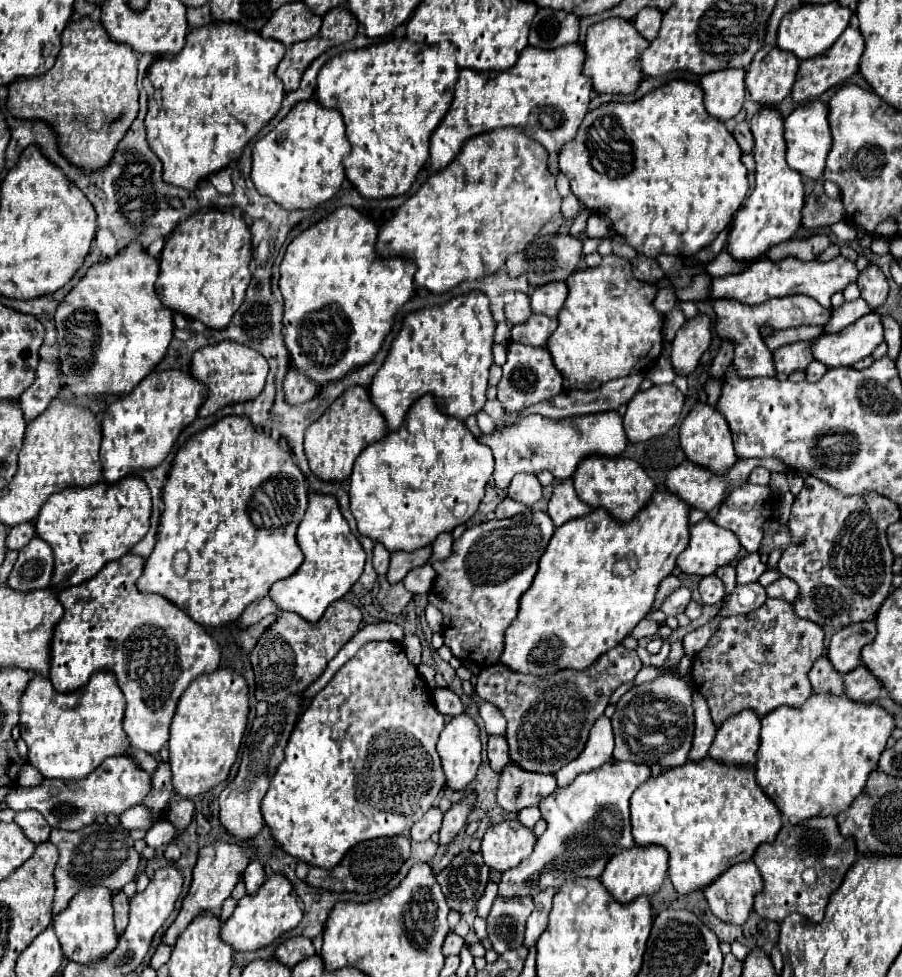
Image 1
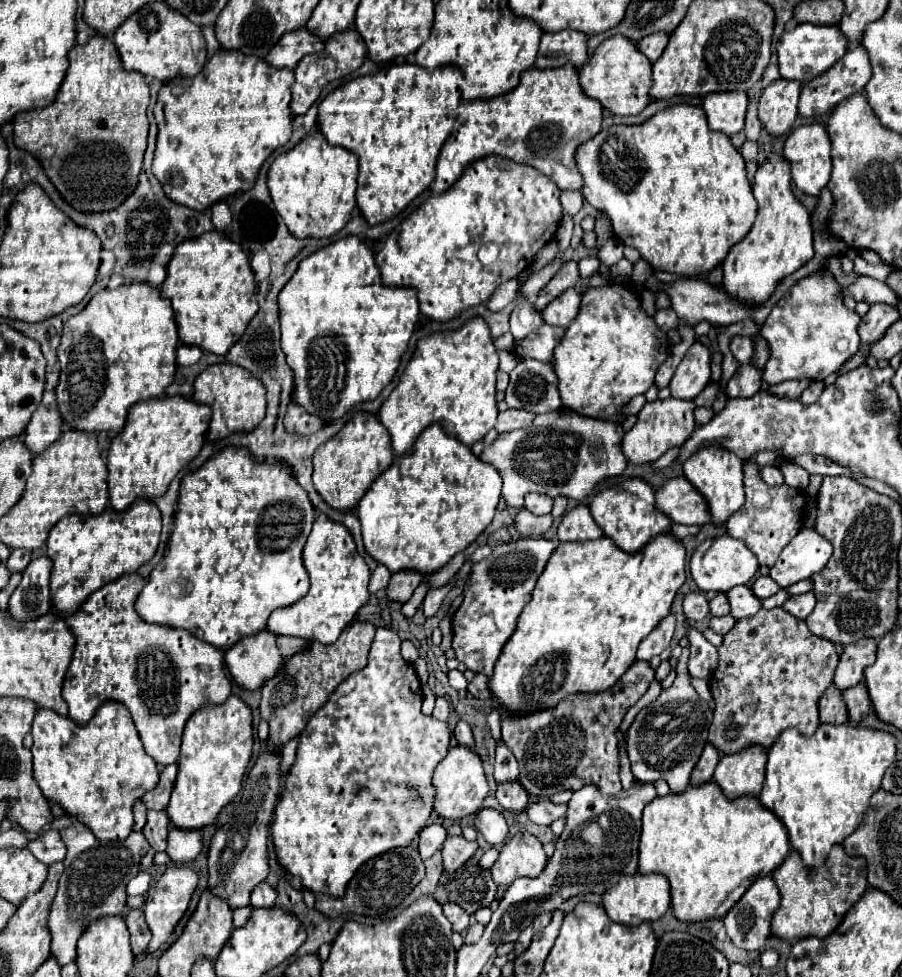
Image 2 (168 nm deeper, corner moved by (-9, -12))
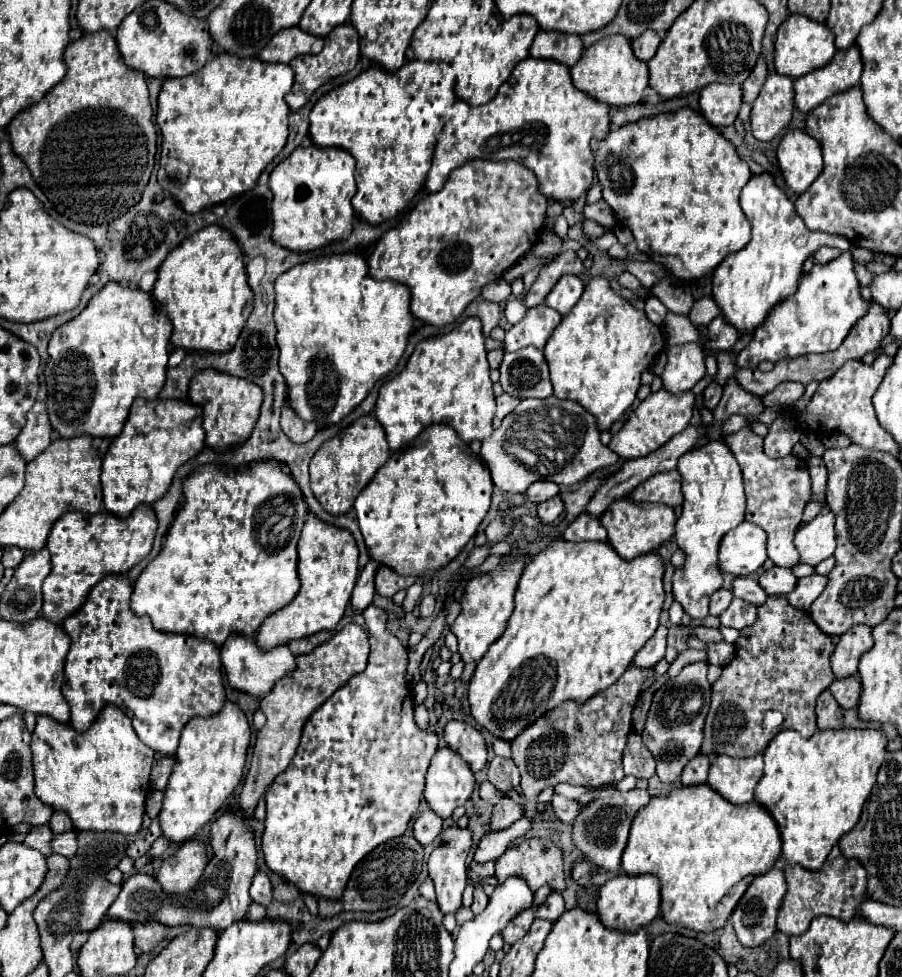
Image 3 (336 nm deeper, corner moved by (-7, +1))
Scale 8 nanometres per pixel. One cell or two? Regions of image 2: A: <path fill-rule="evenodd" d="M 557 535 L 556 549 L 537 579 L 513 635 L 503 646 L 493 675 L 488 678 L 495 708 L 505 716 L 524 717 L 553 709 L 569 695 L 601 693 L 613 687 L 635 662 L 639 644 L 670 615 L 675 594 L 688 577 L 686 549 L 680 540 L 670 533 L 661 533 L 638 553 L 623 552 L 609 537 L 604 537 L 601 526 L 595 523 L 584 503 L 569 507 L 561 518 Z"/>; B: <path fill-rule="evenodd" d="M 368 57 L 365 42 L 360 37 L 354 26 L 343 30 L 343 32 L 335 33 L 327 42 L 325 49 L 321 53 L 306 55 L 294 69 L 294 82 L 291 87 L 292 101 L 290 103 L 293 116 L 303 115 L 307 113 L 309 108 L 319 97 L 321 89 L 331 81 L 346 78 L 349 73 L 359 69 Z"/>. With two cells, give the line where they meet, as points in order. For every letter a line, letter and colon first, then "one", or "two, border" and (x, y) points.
A: two, border (603, 536), (592, 540), (560, 541), (558, 543)
B: one

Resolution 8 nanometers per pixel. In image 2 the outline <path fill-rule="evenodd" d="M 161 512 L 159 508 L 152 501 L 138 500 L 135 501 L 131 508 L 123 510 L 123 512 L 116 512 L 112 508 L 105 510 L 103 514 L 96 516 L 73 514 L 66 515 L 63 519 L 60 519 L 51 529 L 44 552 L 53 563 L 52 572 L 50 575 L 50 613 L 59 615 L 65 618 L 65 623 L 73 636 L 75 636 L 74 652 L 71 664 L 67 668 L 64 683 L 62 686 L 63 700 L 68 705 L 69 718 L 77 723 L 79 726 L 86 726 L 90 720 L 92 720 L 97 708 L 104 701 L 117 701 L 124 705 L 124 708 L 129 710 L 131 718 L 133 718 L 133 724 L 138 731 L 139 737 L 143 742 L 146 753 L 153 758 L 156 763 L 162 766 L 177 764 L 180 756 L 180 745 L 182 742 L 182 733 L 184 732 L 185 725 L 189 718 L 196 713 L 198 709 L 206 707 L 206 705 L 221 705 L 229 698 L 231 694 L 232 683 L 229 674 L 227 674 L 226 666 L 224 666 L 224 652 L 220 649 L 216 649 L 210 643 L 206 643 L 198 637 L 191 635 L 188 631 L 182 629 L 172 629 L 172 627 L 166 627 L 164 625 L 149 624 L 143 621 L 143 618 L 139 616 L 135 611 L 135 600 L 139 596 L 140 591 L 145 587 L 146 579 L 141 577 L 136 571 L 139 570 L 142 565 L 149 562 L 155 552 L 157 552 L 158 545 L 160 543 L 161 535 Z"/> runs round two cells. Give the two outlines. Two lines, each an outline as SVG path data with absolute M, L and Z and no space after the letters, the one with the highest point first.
M135 501L131 508L116 512L112 508L96 516L73 514L60 519L51 529L44 552L53 563L50 575L50 613L67 618L80 609L92 593L121 575L136 572L157 552L161 535L161 512L152 501Z
M137 572L121 575L92 593L80 609L65 618L67 627L75 636L75 644L63 681L62 696L68 705L69 718L79 726L86 726L104 701L122 703L133 718L146 753L159 765L167 766L177 764L179 760L182 733L188 719L206 705L221 705L227 701L232 695L232 683L224 666L222 650L188 631L143 621L134 605L145 584L146 579Z

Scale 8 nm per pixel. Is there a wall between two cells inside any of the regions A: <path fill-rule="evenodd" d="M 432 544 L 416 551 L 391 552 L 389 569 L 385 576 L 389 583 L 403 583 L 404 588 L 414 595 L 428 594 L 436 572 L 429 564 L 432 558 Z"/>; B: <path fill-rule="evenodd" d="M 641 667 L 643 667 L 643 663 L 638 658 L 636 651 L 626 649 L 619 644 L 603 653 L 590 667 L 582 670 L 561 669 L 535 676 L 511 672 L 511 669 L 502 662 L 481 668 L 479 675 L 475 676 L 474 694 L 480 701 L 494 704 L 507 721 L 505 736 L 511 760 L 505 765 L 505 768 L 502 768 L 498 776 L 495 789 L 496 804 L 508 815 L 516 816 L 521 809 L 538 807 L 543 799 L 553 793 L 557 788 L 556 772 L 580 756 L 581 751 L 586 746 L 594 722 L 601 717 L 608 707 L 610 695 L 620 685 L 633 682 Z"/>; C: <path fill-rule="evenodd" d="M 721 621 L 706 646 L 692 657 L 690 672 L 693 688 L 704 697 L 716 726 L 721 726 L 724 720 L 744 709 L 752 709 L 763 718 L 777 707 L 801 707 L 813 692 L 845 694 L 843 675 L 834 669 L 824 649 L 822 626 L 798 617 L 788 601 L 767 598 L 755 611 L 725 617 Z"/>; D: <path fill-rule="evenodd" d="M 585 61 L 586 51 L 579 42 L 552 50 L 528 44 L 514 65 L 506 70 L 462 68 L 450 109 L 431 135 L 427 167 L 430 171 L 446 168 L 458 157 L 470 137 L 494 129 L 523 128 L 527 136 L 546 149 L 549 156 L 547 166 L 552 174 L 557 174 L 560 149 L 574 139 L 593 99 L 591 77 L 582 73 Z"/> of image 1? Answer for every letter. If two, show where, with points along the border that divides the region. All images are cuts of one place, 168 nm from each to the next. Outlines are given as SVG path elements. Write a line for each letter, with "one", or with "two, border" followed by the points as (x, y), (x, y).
A: two, border (428, 564), (421, 564), (412, 568), (401, 579), (401, 582)
B: two, border (511, 760), (527, 771), (554, 774)
C: two, border (825, 653), (811, 665), (808, 671), (808, 678), (813, 691)
D: one

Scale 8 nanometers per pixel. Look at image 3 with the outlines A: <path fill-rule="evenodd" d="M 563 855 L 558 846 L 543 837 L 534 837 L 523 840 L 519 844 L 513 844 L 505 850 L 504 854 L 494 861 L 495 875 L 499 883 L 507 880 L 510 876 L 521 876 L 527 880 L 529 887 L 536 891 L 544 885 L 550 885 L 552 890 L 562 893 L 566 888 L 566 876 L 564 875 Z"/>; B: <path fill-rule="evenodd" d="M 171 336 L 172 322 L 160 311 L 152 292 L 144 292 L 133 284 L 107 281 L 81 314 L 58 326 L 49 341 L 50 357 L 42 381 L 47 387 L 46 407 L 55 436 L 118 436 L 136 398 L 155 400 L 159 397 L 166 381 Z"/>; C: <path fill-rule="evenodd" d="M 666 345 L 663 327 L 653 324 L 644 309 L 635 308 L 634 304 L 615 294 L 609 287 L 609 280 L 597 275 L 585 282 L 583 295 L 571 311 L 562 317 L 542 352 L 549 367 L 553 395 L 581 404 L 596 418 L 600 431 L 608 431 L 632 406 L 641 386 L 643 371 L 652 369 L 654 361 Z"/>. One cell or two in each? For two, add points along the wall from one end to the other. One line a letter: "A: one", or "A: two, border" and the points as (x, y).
A: one
B: one
C: one

